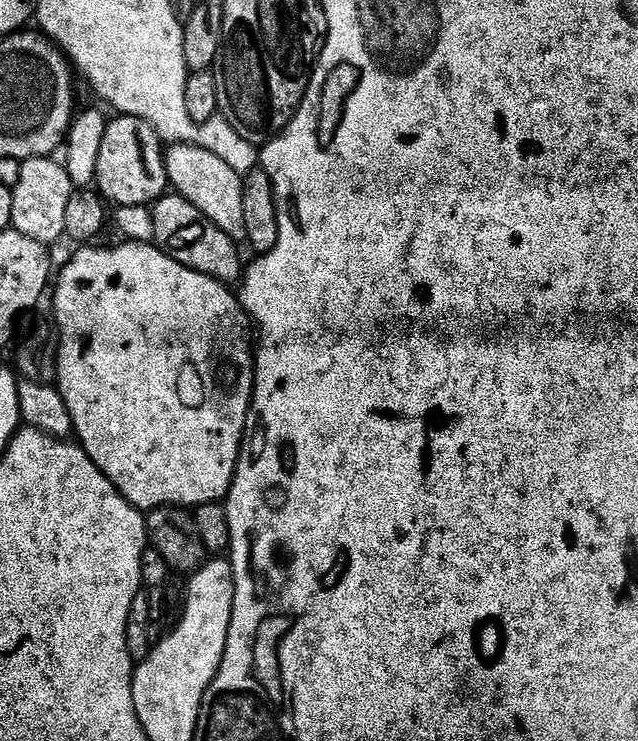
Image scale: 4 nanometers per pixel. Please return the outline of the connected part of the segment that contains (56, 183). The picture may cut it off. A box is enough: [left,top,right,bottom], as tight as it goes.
[11,156,74,245]

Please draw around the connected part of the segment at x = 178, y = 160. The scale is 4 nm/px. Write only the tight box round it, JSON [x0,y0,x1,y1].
[166,144,246,242]

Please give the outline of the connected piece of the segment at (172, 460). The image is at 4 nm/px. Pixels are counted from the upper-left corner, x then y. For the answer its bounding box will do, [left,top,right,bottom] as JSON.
[51,242,256,510]

